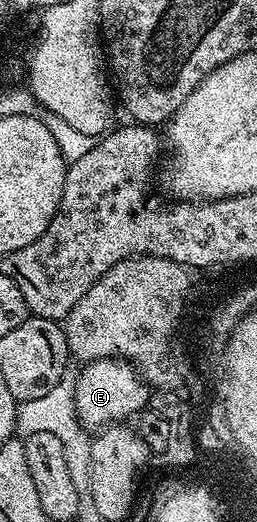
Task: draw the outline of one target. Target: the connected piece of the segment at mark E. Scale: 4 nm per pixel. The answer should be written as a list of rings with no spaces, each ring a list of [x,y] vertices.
[[[107,357],[97,361],[89,361],[83,366],[81,373],[75,374],[76,418],[84,424],[88,431],[99,431],[128,419],[128,416],[147,410],[150,387],[140,376],[135,365],[119,357]]]

